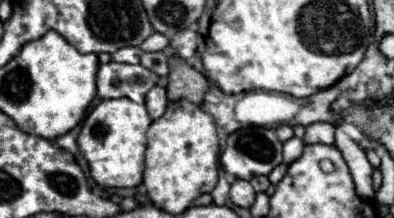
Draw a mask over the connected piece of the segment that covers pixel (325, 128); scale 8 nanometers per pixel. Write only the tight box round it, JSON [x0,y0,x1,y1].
[302,123,334,145]

